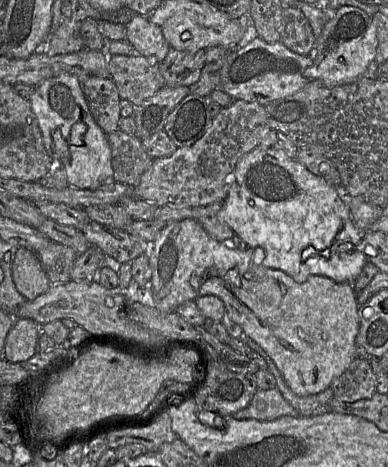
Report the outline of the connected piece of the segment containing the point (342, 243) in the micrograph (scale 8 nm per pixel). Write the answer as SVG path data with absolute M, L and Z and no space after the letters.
M258 147L243 155L236 164L234 170L234 183L227 197L221 203L220 219L228 224L234 231L235 235L242 239L252 251L255 251L255 248L262 249L263 259L261 264L265 267L278 269L285 272L296 282L304 282L310 276L321 275L338 282L352 282L353 284L353 281L361 274L363 267L368 262L366 256L361 251L355 249L355 247L361 242L365 231L359 229L354 224L351 219L349 208L339 197L337 189L328 184L322 177L311 173L296 158L288 157L281 150L271 147Z

